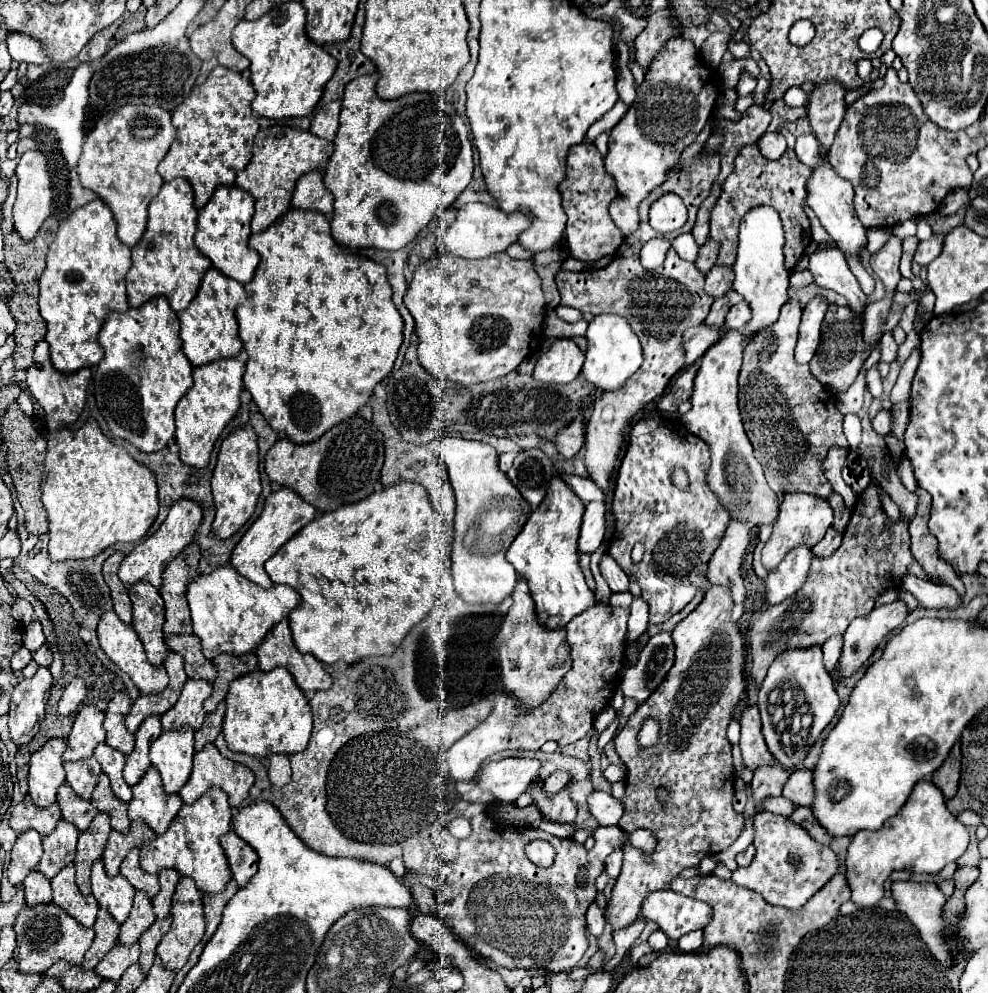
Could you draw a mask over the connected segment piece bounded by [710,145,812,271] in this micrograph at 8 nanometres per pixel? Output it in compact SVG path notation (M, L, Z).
M746 145L740 149L734 161L732 175L722 185L722 195L718 197L712 213L710 213L710 239L720 243L716 265L732 267L736 259L736 247L738 247L738 225L742 217L758 205L770 205L778 211L784 227L784 259L786 269L794 271L800 257L804 255L806 247L810 245L810 221L804 213L804 199L806 199L806 181L810 177L810 167L804 163L798 163L798 157L792 149L786 149L786 153L778 161L770 161L758 153L756 145Z

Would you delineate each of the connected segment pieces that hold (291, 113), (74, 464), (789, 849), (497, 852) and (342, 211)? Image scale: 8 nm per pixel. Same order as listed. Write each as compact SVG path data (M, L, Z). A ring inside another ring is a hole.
M286 1L256 21L240 21L234 27L234 47L250 59L250 81L256 91L252 111L268 119L306 117L322 97L324 85L336 71L336 59L312 43L304 31L306 11L300 1Z
M88 419L78 431L68 431L66 427L60 427L56 431L50 431L48 435L48 453L46 453L46 465L44 465L44 473L42 473L42 503L48 511L48 521L50 521L50 557L54 561L68 561L68 559L90 559L98 553L102 553L106 547L114 545L114 543L132 543L132 541L140 541L146 531L152 527L156 515L158 515L158 487L156 487L156 477L152 475L150 469L146 469L144 465L136 463L124 447L114 445L98 427L96 419Z
M758 813L754 817L754 847L756 857L748 867L738 867L732 873L732 881L760 893L768 903L780 907L802 907L838 871L836 855L828 845L816 843L802 827L780 815Z
M456 799L454 807L446 811L438 821L430 827L422 829L418 835L404 839L404 865L408 871L422 875L430 881L422 881L428 885L438 903L438 917L442 923L452 929L452 933L476 955L490 959L492 963L508 969L544 969L552 975L572 971L580 965L588 949L588 933L586 933L586 911L596 899L596 877L604 871L604 859L618 847L624 845L626 833L620 827L600 827L596 831L596 845L588 851L582 845L576 845L574 839L558 839L550 833L538 831L534 827L514 827L510 823L492 821L488 817L486 803L468 803L464 799ZM456 817L466 817L472 823L472 835L468 839L456 839L448 831L448 823ZM530 839L546 839L556 849L556 861L552 867L542 869L530 863L524 855L524 845Z
M372 73L372 75L364 75L358 77L354 81L348 83L346 91L344 91L344 99L342 99L342 111L340 111L340 127L334 139L334 153L328 161L326 167L326 175L324 175L324 185L326 189L334 195L334 219L332 219L332 237L336 239L338 245L342 247L350 247L350 249L366 249L366 247L374 247L374 249L386 249L386 251L398 251L402 247L406 247L418 233L420 229L424 229L432 217L438 211L448 209L458 195L468 187L470 179L472 179L472 171L474 171L474 153L472 153L472 143L470 143L470 135L468 135L468 127L464 125L462 117L454 111L452 103L448 103L442 95L438 93L410 93L404 95L400 99L394 101L384 101L376 95L376 83L378 83L380 75Z

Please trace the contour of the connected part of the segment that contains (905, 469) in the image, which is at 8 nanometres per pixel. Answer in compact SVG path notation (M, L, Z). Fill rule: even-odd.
M902 453L902 459L900 459L898 465L896 465L896 473L898 473L902 485L904 485L910 493L916 493L918 481L914 479L914 471L912 471L912 467L910 467L910 459L906 459L906 453Z

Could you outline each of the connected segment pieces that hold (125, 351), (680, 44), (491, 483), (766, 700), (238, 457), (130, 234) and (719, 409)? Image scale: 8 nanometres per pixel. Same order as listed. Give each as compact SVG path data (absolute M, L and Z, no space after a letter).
M154 297L138 309L110 313L98 333L104 359L94 367L96 405L110 431L144 453L164 449L174 437L174 407L192 387L192 365L182 353L180 321L166 297Z
M678 33L676 37L668 39L660 47L660 51L652 57L650 65L646 67L644 81L636 89L634 103L630 105L626 115L620 119L620 123L610 131L608 155L604 159L606 171L616 179L616 187L618 187L618 197L610 203L610 217L624 235L630 235L638 229L638 223L640 223L638 205L650 195L652 189L660 187L668 179L670 169L678 169L682 151L690 143L694 143L698 133L704 129L706 121L712 117L718 95L720 95L718 71L702 59L700 51L684 33Z
M444 437L444 463L456 493L452 577L458 595L468 603L502 603L516 587L516 569L506 561L506 551L530 517L530 505L498 467L496 449L488 443Z
M788 649L776 657L758 691L758 709L762 715L762 735L768 749L784 767L804 761L808 749L820 737L822 729L832 721L840 707L834 681L822 665L822 649Z
M240 427L222 441L214 475L212 475L212 495L216 507L212 529L216 537L220 539L232 537L252 517L260 491L262 485L260 485L260 471L258 471L258 437L252 427Z
M158 105L120 107L116 113L104 115L86 137L78 161L80 183L106 201L118 223L118 239L128 247L134 247L146 229L148 205L164 183L156 167L168 153L174 137L176 129L170 121L170 113Z
M726 331L718 343L714 343L702 357L700 371L694 381L692 409L682 417L686 429L710 447L710 469L706 473L706 483L718 497L718 501L728 509L732 519L742 519L752 527L770 525L778 517L778 497L768 487L760 461L754 457L752 443L748 441L742 417L738 409L738 373L742 365L744 337L738 331Z

